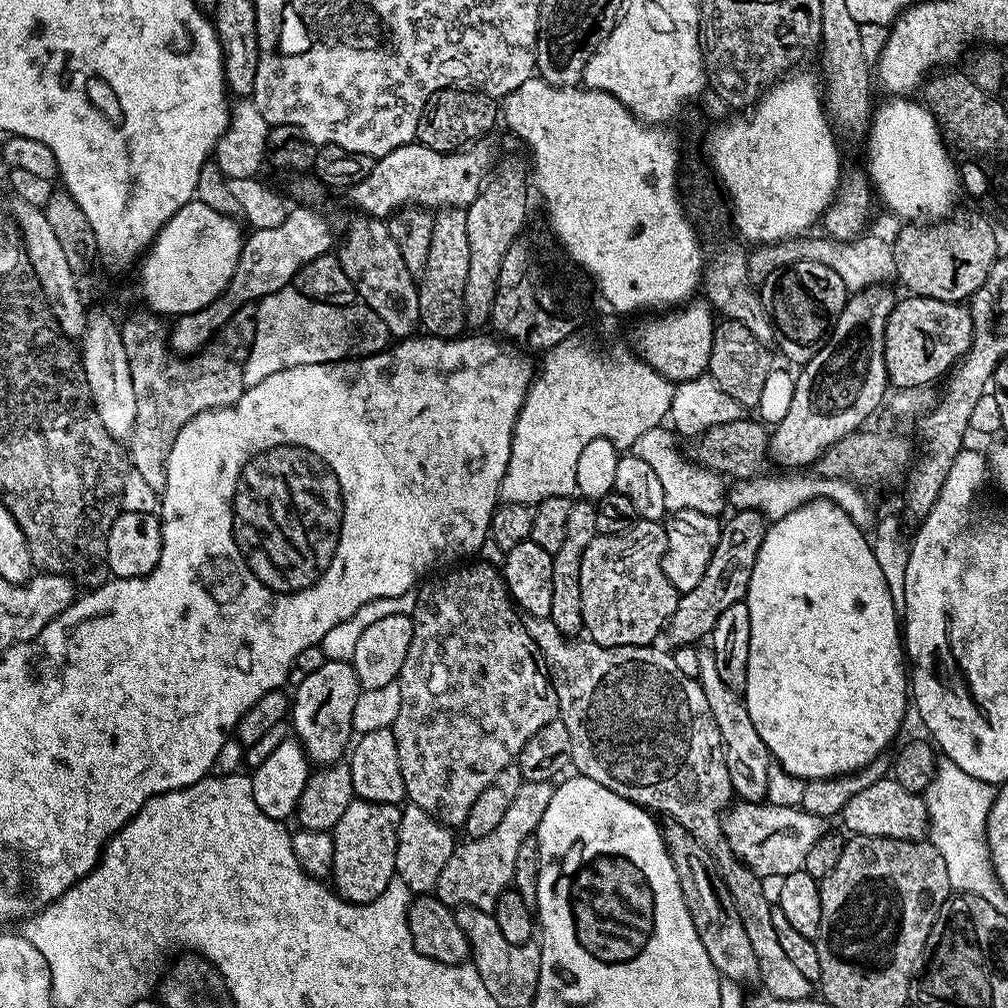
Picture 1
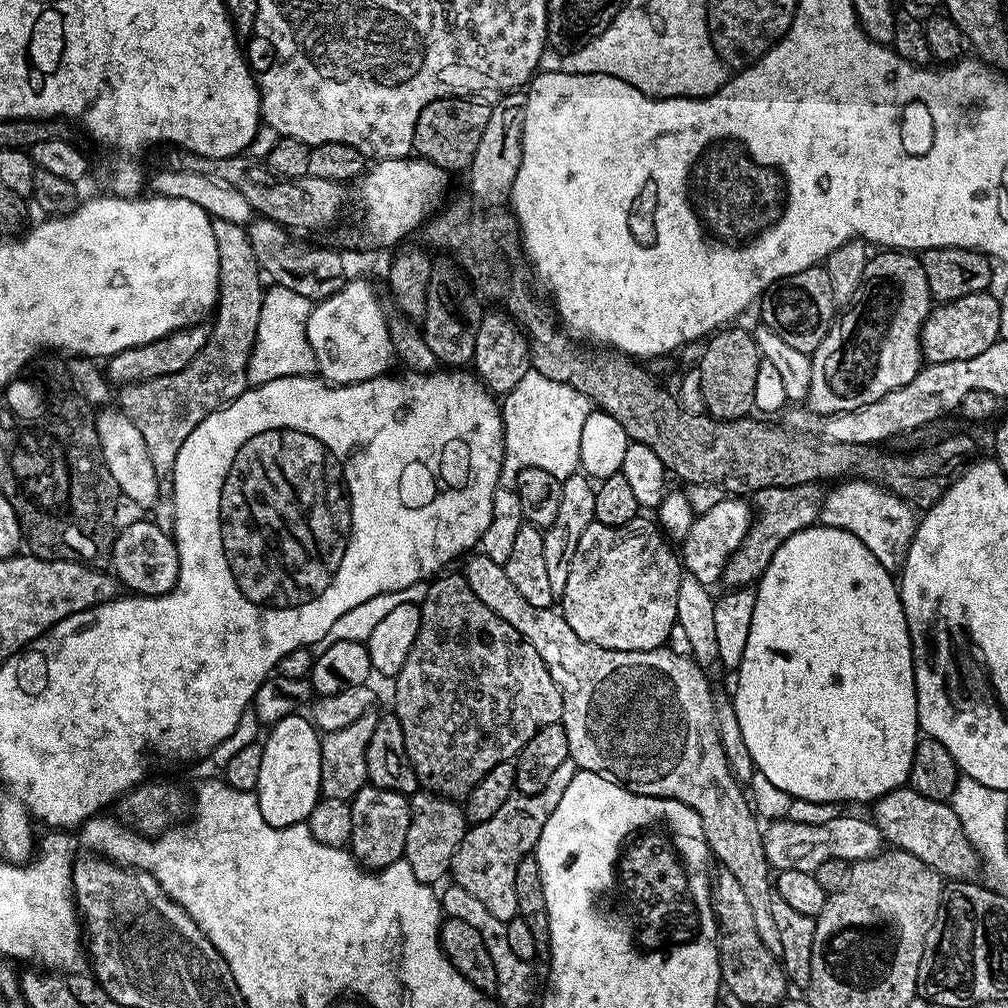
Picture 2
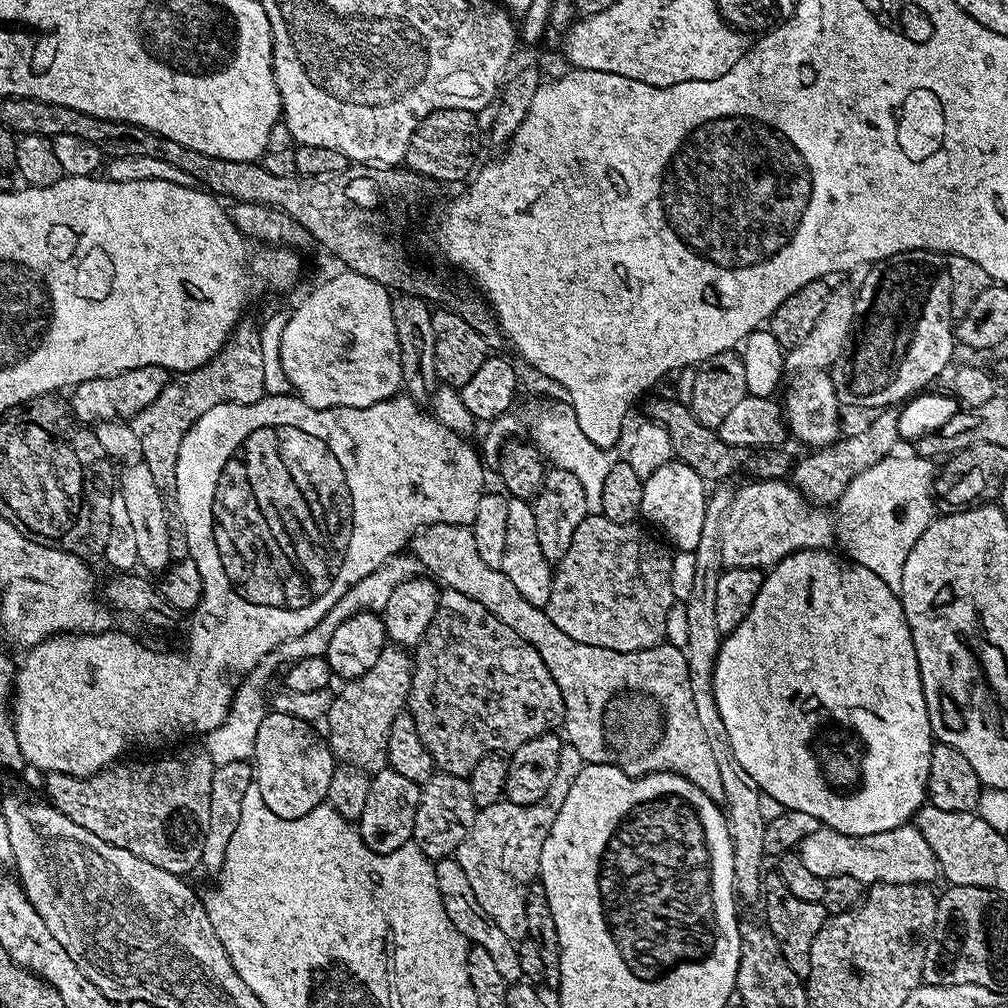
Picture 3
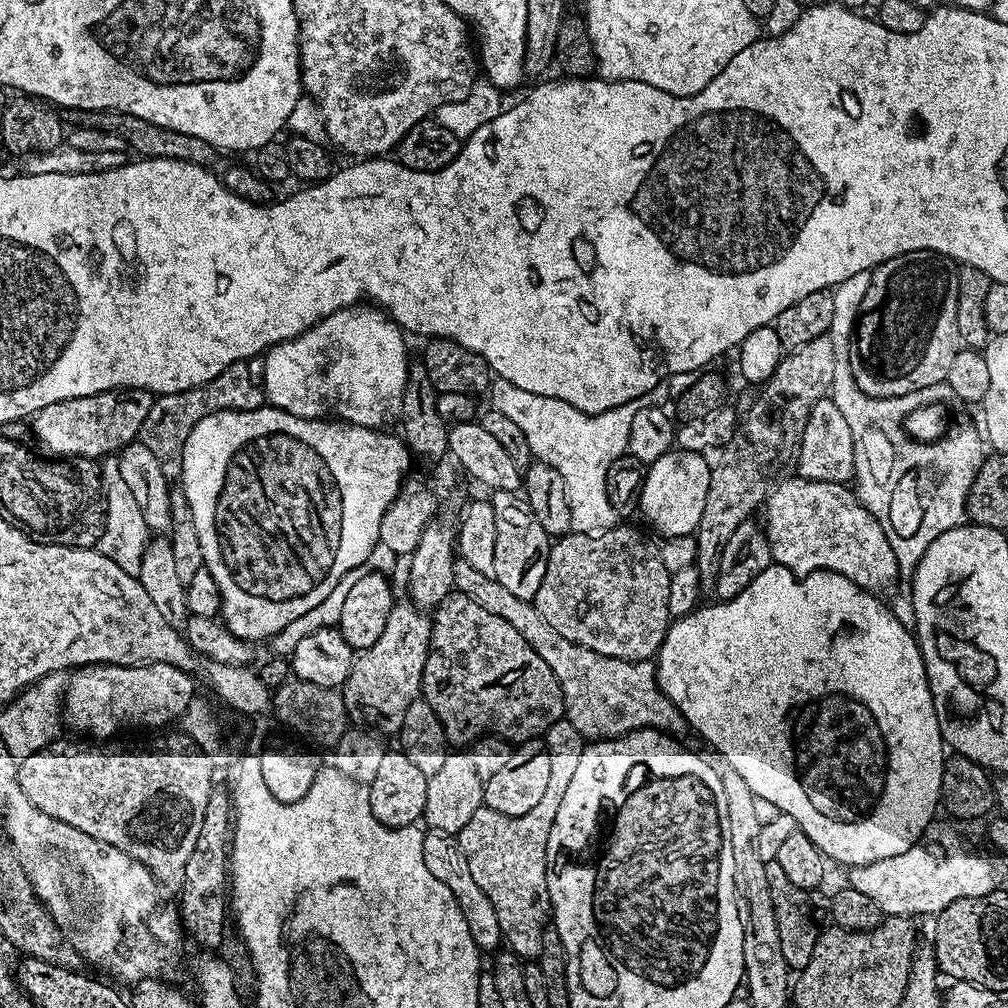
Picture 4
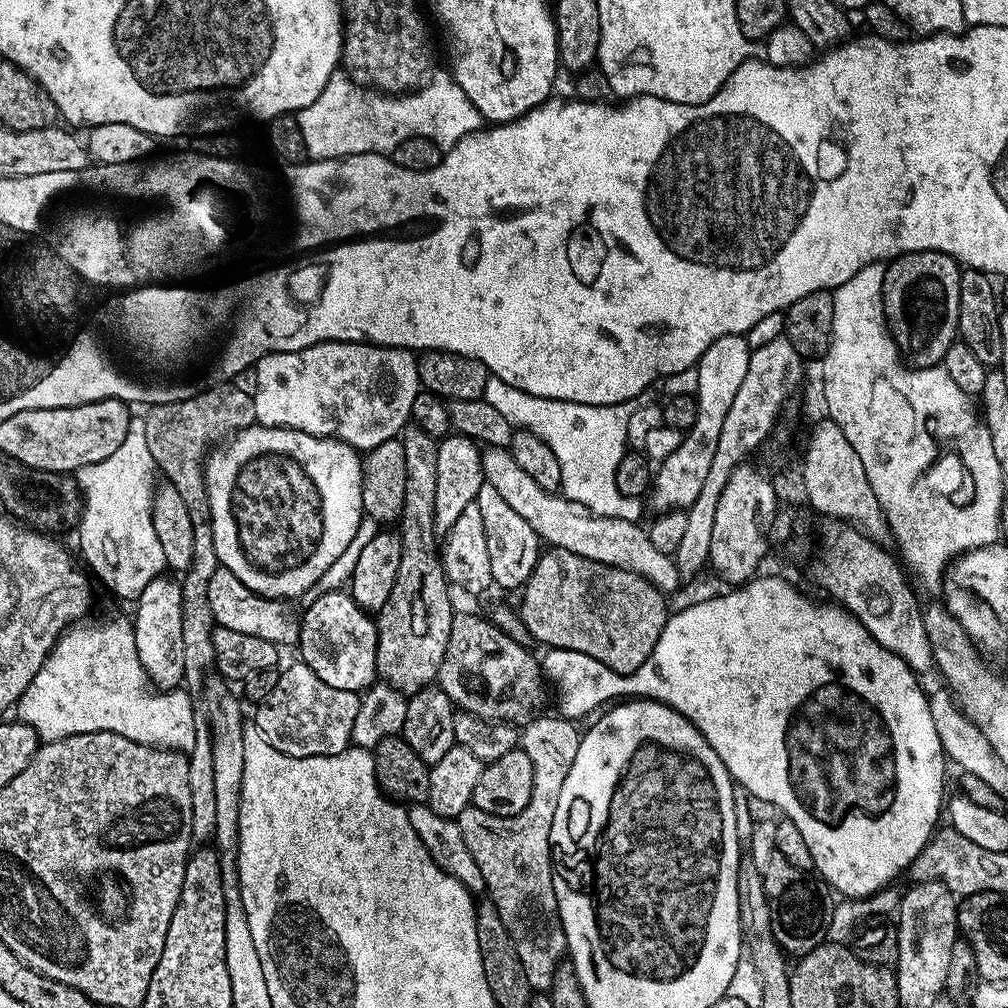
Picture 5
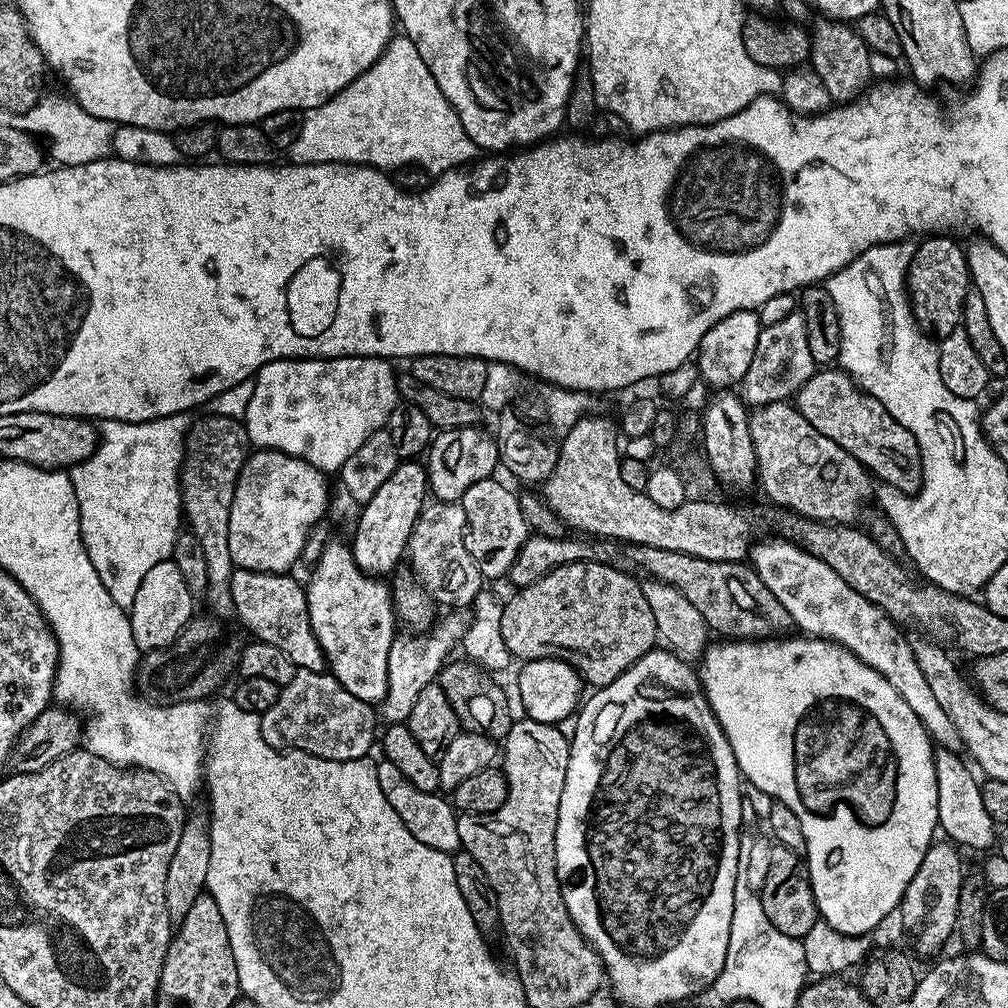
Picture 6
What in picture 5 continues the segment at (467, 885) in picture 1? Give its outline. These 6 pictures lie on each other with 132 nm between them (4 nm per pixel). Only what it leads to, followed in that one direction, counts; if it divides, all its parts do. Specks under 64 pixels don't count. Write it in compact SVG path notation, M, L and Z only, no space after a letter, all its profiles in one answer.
M541 714L535 720L529 720L520 733L519 747L523 748L526 754L530 754L530 762L534 766L534 794L526 810L513 816L495 816L469 806L462 810L458 818L466 850L474 854L474 862L478 862L478 870L482 870L487 899L492 900L494 906L498 906L498 914L506 926L506 931L510 933L514 950L518 950L518 962L522 962L522 970L526 970L526 982L530 982L536 992L547 992L551 988L554 970L560 961L565 959L568 950L552 881L550 826L554 822L554 810L558 810L558 794L562 794L562 782L566 782L570 766L574 766L574 754L578 754L582 735L581 729L576 729L579 727L573 721L565 720L559 714L548 715Z

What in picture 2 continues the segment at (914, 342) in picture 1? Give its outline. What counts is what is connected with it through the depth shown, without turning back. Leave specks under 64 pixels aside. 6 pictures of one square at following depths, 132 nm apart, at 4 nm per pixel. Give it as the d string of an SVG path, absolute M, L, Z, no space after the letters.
M979 292L978 294L968 294L965 298L958 298L941 303L933 307L931 314L921 328L921 355L929 363L944 363L954 360L968 360L974 358L1000 338L1001 330L1001 301L993 293Z

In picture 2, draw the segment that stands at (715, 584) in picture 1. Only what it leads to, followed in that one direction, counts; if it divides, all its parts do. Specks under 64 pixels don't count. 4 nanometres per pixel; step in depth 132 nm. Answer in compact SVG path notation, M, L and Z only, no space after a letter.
M803 484L802 486L770 486L766 490L754 493L755 507L764 511L764 517L757 519L748 529L748 536L740 543L740 549L728 560L724 568L722 584L725 589L752 586L763 576L766 566L770 566L770 558L774 558L774 550L790 534L798 534L798 530L813 527L820 519L822 503L820 484Z

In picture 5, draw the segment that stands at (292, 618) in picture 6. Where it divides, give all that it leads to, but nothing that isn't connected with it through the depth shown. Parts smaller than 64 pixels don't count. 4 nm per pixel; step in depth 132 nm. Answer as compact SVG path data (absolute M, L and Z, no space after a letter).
M216 567L206 595L210 597L210 610L219 627L239 630L242 634L254 634L254 638L266 638L266 642L277 646L299 645L301 617L292 609L293 605L286 600L268 600L254 594L245 584L238 582L228 568Z

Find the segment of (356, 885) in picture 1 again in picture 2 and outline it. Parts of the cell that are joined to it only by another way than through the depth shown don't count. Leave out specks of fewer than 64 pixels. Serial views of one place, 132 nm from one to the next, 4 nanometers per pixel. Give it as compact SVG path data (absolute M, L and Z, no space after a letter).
M366 786L352 796L350 803L352 806L350 851L360 867L375 870L390 866L395 860L401 859L406 846L406 830L410 830L412 805L409 797L394 790Z

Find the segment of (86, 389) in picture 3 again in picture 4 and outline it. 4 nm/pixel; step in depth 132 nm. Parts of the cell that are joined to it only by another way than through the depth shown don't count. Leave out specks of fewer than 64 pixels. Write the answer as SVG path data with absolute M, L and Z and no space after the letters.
M118 388L111 392L99 392L82 398L70 398L62 402L54 402L41 408L31 417L32 432L36 440L45 448L47 455L52 458L83 458L96 460L108 458L119 453L121 449L135 441L142 430L142 422L146 422L146 414L150 414L154 396L145 388Z

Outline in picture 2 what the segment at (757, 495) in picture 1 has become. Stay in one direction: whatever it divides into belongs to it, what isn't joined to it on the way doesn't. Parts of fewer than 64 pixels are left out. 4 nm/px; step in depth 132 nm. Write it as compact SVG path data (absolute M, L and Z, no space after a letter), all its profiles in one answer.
M848 478L837 483L832 493L823 497L819 523L826 528L841 528L858 538L878 562L889 570L903 569L904 559L916 532L917 509L907 504L901 496L895 496L871 480Z

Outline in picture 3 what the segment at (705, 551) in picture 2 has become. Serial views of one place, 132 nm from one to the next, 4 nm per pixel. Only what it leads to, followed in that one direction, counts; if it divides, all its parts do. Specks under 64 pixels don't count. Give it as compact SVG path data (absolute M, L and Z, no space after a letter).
M787 479L758 480L745 488L736 488L728 513L720 527L721 565L724 568L758 568L771 569L778 561L786 559L790 554L801 552L807 548L831 549L834 544L834 520L828 516L823 507L813 506Z

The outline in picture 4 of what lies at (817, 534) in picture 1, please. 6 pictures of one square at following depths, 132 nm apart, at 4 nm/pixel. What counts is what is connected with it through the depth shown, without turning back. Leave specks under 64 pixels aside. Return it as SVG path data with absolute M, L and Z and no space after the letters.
M774 562L769 568L762 570L762 574L758 574L758 578L754 578L754 582L750 582L750 586L746 586L746 590L742 590L742 594L738 594L733 600L720 600L715 602L716 604L710 605L709 608L700 606L688 616L673 619L669 623L668 632L664 636L660 651L654 660L656 680L660 683L660 689L668 695L670 702L674 702L674 706L680 709L680 713L684 716L685 725L689 729L693 728L694 731L700 732L701 738L710 747L716 748L715 755L721 760L730 762L730 766L734 766L734 770L738 770L738 774L746 781L746 786L750 786L750 790L755 796L774 802L774 806L778 806L780 813L790 815L795 827L804 832L806 838L810 838L810 842L814 842L814 846L818 846L818 850L823 852L829 861L837 860L838 863L844 864L843 866L854 868L870 862L878 862L882 858L894 858L894 854L902 854L906 850L910 850L910 846L914 846L916 839L924 833L926 826L931 824L937 815L938 805L940 804L942 770L946 759L946 745L940 736L934 702L928 695L928 675L924 669L924 659L920 653L920 645L916 643L916 637L910 629L902 626L902 622L898 622L898 618L894 618L891 607L885 601L883 604L880 600L883 599L879 595L868 592L865 588L859 588L857 584L850 582L850 578L846 578L837 572L812 572L803 578L797 578L789 568L784 568L781 564Z

